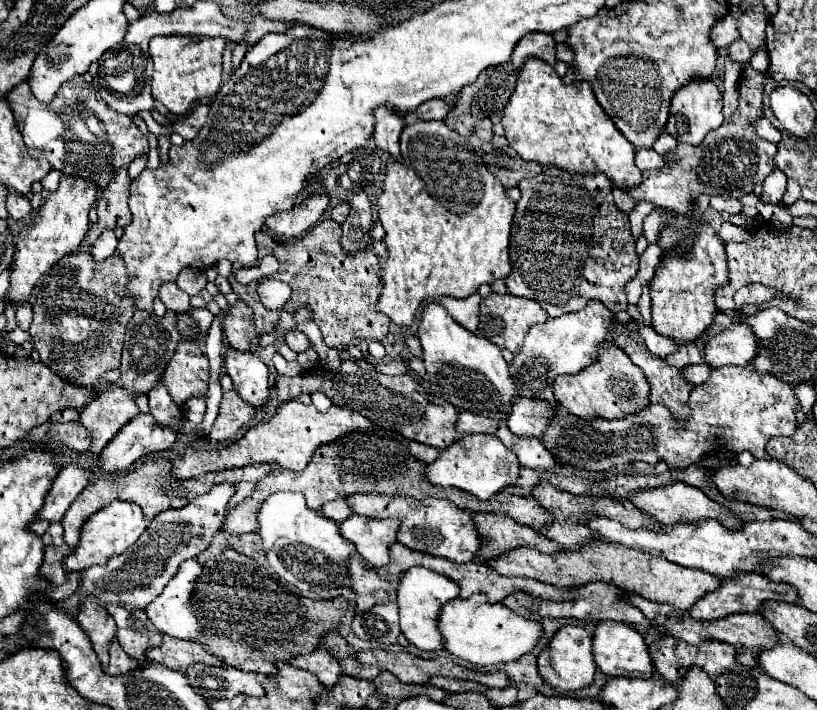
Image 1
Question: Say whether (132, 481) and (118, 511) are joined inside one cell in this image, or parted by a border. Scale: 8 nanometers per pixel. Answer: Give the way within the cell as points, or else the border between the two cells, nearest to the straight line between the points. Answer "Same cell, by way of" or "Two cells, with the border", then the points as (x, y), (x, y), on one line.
Two cells, with the border (77, 547), (81, 528), (83, 528), (85, 522), (95, 512), (102, 510), (115, 500), (132, 502), (141, 506), (145, 511), (145, 516), (150, 521)

